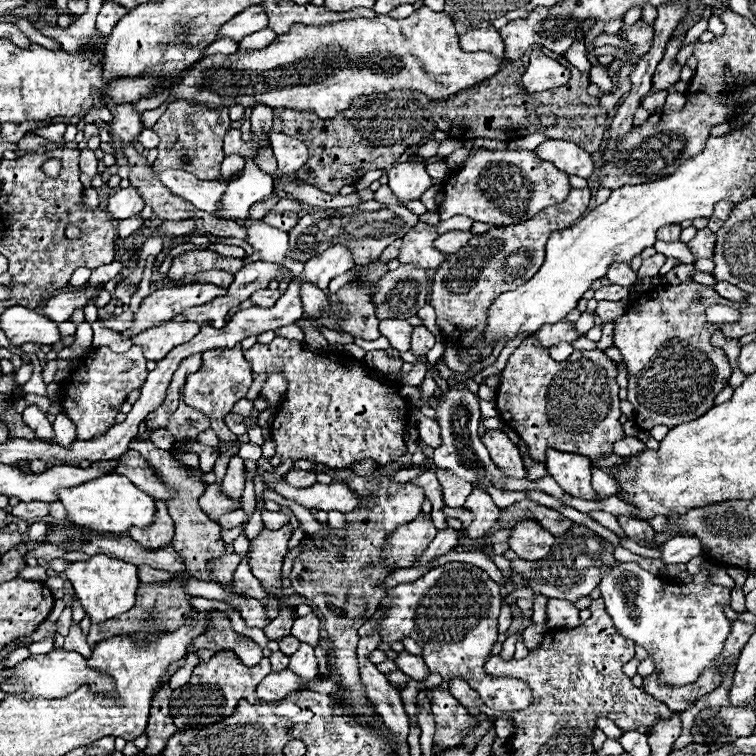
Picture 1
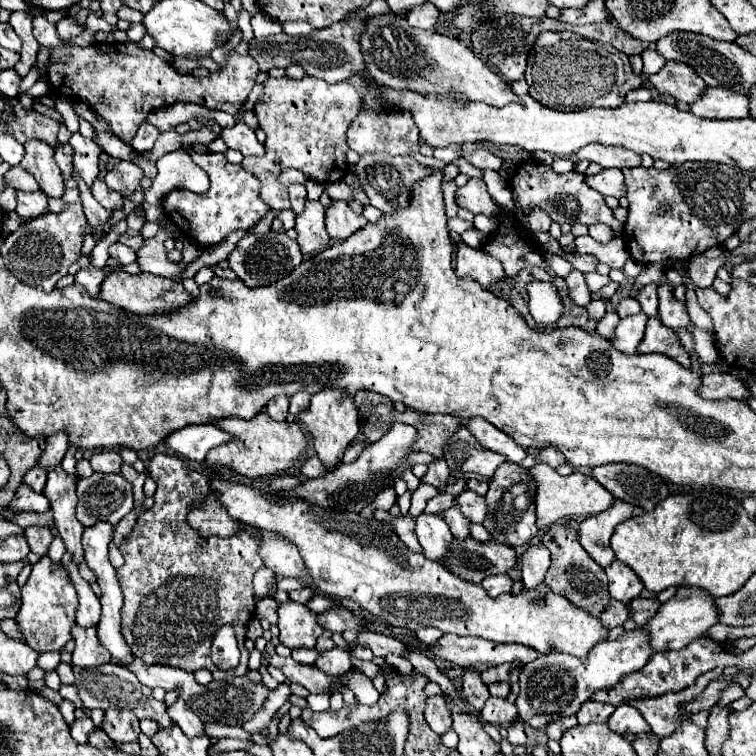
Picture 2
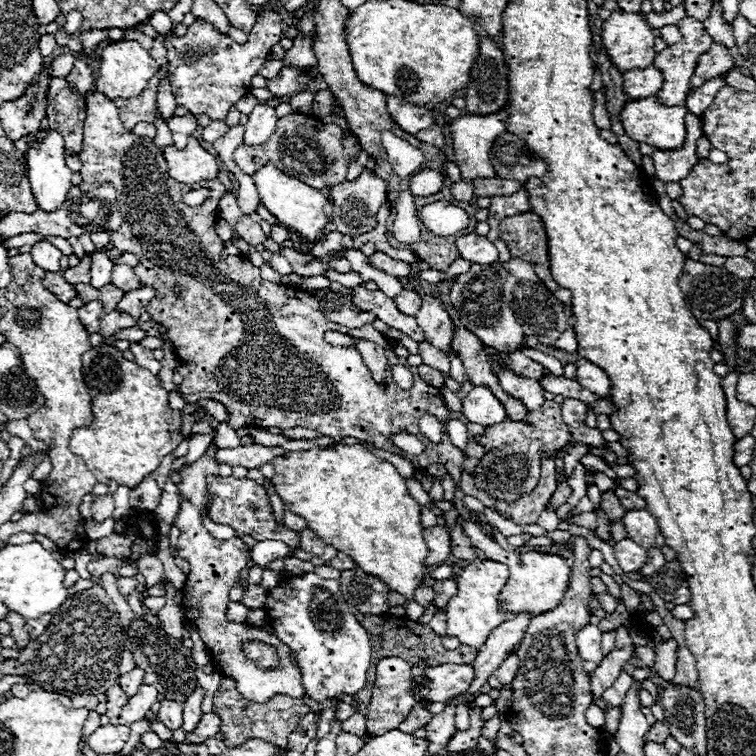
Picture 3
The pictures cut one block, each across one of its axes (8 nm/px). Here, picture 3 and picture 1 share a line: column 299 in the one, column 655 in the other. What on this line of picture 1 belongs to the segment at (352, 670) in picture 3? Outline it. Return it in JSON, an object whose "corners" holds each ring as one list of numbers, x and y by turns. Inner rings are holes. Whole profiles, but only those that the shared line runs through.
{"corners":[[618,562,602,574,598,590,602,592,606,610,612,616,614,626,622,636,648,650,648,654,654,658,656,668,660,670,660,680,664,680,666,684,690,684,692,680,696,680,696,676,700,676,704,668,710,668,714,664,716,656,724,648,724,640,730,632,730,622,724,614,724,604,730,602,730,588,706,582,710,568,712,566,704,562,704,572,696,574,694,582,680,584,680,588,674,584,666,584,652,572,640,568,636,562]]}

